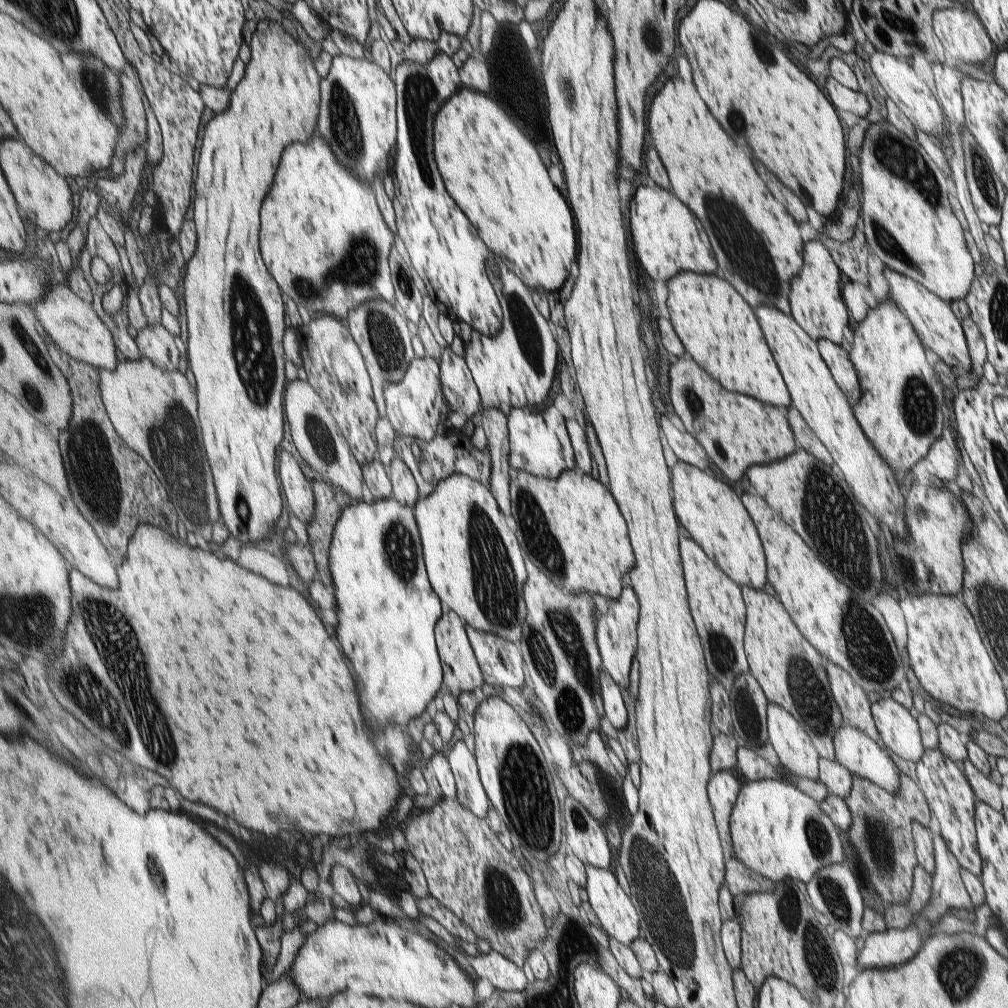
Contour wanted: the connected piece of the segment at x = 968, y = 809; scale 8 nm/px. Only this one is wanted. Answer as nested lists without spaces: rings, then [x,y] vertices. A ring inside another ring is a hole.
[[[924,750],[919,762],[915,763],[917,786],[924,794],[930,812],[937,819],[940,835],[951,854],[965,870],[980,878],[982,871],[981,857],[976,847],[974,829],[974,794],[960,771],[959,764],[954,764],[943,757],[939,750]]]

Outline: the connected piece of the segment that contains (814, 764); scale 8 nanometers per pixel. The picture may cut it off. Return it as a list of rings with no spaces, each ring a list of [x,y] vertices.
[[[768,702],[766,729],[767,742],[773,747],[781,766],[792,775],[817,781],[820,756],[803,725],[784,708]]]

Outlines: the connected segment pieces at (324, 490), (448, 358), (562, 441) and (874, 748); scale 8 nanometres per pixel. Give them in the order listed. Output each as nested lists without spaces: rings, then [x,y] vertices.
[[[313,480],[316,511],[310,522],[311,546],[318,566],[317,578],[325,584],[328,590],[333,591],[334,580],[330,569],[330,548],[334,537],[334,528],[342,515],[342,508],[337,504],[337,496],[333,487],[325,480]]]
[[[446,347],[439,363],[442,389],[450,411],[463,412],[469,418],[481,413],[482,396],[466,357],[461,358]]]
[[[554,405],[549,406],[544,412],[535,412],[529,408],[514,409],[507,416],[510,428],[510,464],[514,471],[527,471],[538,477],[558,479],[565,471],[576,467],[574,448],[566,427],[566,419]]]
[[[845,724],[835,731],[833,739],[834,760],[851,776],[864,778],[885,792],[895,794],[901,773],[881,746],[864,732]]]

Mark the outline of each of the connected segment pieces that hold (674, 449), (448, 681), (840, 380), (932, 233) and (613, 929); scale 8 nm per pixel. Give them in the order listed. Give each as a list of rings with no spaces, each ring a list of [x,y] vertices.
[[[665,415],[662,417],[664,440],[667,441],[669,453],[679,461],[694,466],[704,473],[709,471],[709,458],[702,446],[699,446],[687,431],[680,432]]]
[[[445,610],[442,620],[436,627],[438,649],[445,670],[443,692],[451,693],[456,700],[459,700],[463,693],[473,693],[476,689],[483,688],[486,682],[466,625],[466,622],[455,611]]]
[[[827,339],[817,341],[820,357],[829,369],[837,388],[845,392],[849,404],[859,400],[861,389],[845,349]]]
[[[887,120],[869,123],[859,152],[860,209],[864,220],[864,239],[871,252],[885,267],[921,283],[944,301],[963,301],[974,282],[974,262],[966,249],[960,222],[949,212],[949,198],[943,172],[933,164],[925,150]]]
[[[584,865],[584,871],[586,874],[586,885],[584,889],[587,890],[589,904],[591,904],[593,912],[595,912],[601,928],[617,942],[629,946],[631,941],[639,936],[639,919],[635,907],[631,904],[630,898],[619,887],[619,884],[615,880],[615,875],[609,869],[598,869],[591,865]]]

